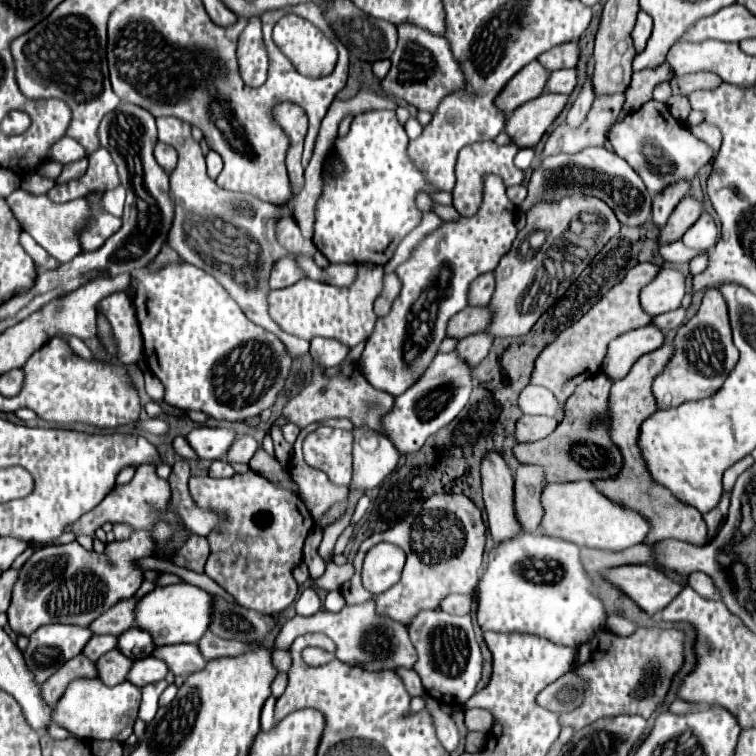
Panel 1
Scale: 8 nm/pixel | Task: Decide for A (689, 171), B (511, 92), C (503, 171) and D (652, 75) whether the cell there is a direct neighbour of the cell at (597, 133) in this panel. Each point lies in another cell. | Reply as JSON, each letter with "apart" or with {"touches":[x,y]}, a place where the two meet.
{"A":{"touches":[607,133]},"B":"apart","C":"apart","D":{"touches":[625,101]}}

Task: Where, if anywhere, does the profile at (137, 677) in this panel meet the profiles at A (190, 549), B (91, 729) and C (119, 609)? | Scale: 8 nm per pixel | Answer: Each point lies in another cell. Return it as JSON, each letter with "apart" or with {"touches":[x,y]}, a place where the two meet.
{"A":"apart","B":{"touches":[133,683]},"C":"apart"}

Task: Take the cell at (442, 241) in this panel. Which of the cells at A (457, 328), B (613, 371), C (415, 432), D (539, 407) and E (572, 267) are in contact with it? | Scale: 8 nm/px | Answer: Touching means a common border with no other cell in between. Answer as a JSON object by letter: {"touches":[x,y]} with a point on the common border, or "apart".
{"A":{"touches":[452,316]},"B":"apart","C":{"touches":[420,378]},"D":"apart","E":{"touches":[506,252]}}

